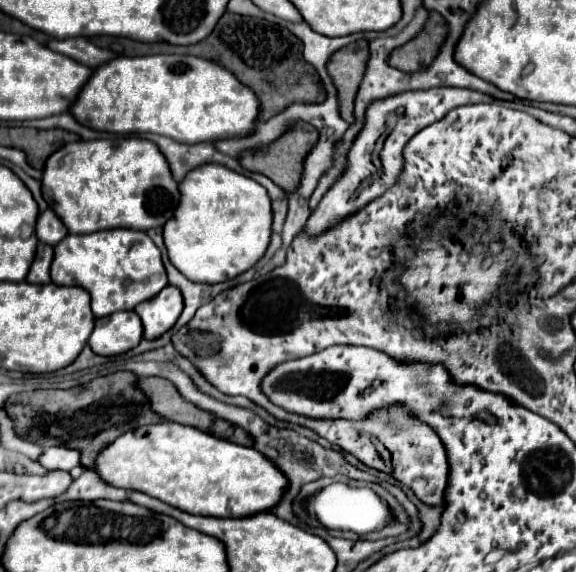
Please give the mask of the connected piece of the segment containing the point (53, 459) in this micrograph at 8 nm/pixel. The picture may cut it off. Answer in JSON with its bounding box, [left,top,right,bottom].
[38,448,80,470]

